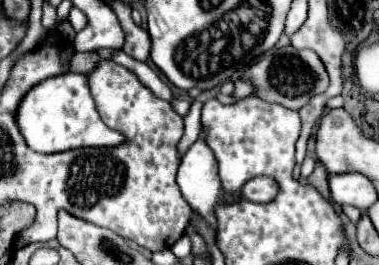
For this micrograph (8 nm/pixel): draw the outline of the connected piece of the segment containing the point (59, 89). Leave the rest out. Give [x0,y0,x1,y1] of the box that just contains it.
[16,73,126,153]

